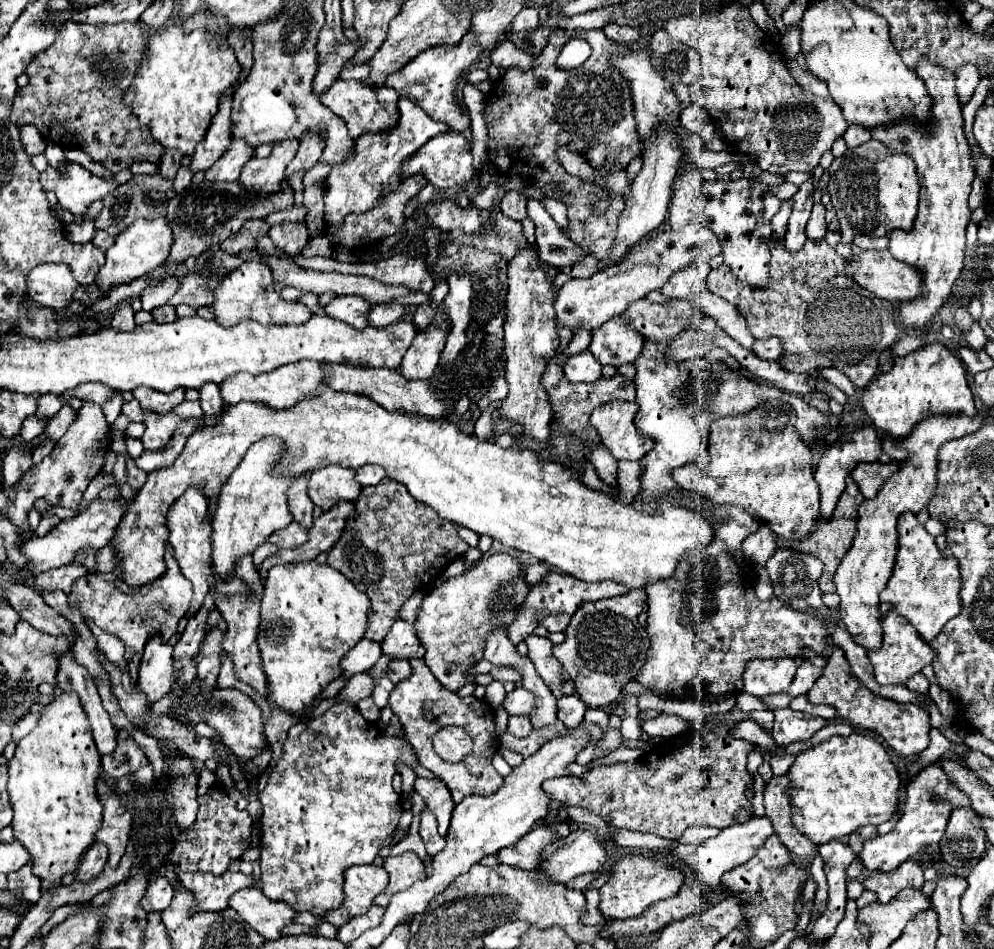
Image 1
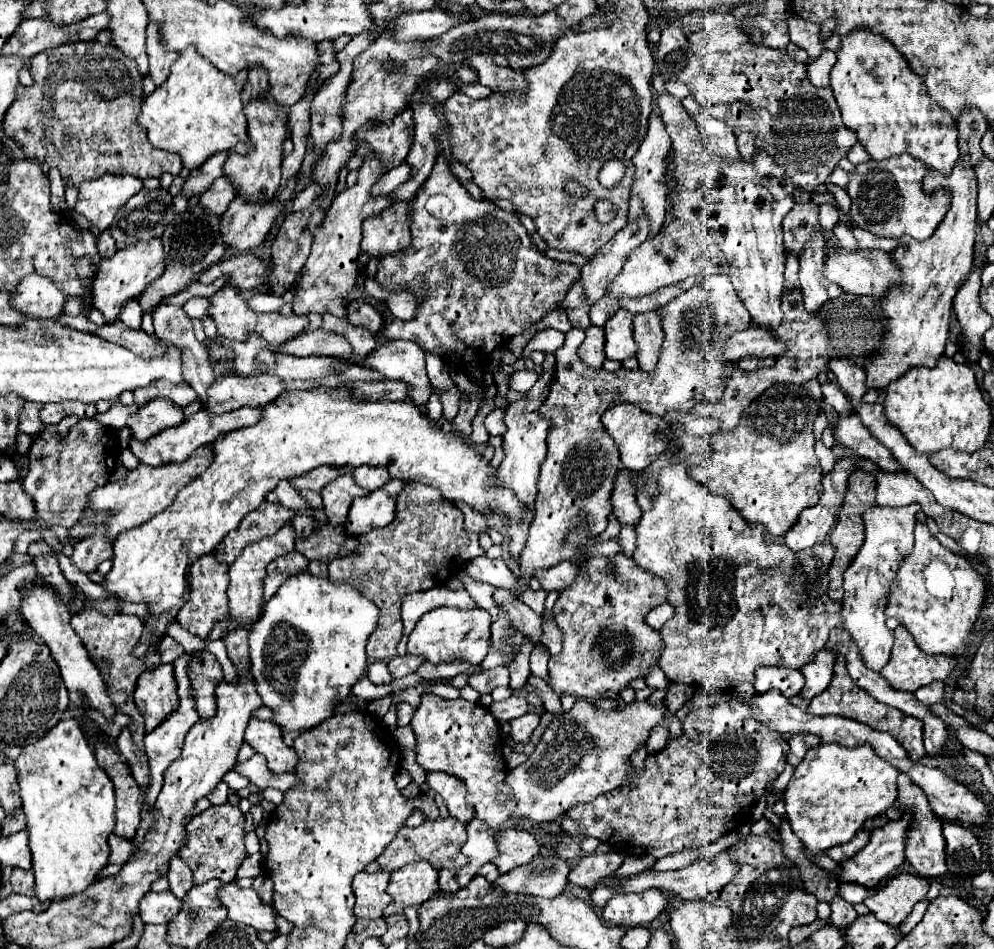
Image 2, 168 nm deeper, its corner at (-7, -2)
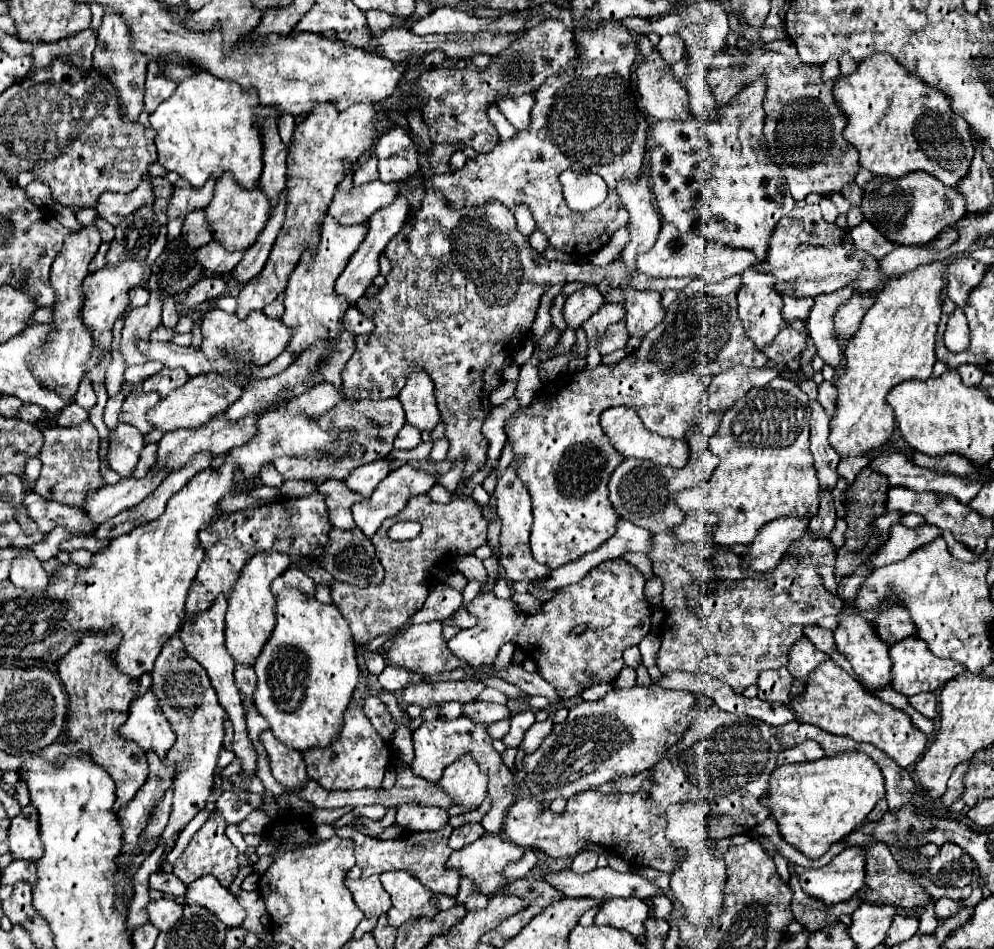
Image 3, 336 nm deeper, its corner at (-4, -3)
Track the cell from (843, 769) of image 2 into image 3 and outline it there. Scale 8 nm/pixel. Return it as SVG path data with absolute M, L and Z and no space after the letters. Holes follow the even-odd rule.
M844 752L816 762L778 766L770 774L768 794L762 798L762 806L778 822L780 836L786 844L806 858L818 860L834 842L846 838L866 820L876 802L884 798L884 792L880 768L866 754Z

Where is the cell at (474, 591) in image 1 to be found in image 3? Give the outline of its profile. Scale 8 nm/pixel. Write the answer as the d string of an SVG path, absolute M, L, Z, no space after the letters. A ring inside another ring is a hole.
M428 622L428 624L418 624L410 626L404 634L400 634L394 644L388 648L388 662L400 668L406 668L410 672L416 672L420 676L432 676L448 670L456 670L464 666L462 660L458 660L446 646L446 640L442 638L442 624L440 622Z

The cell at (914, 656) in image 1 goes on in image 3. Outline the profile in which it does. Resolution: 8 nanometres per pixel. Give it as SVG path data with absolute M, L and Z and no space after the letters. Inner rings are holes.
M906 638L898 644L894 644L890 648L890 658L894 662L892 666L892 678L894 678L894 690L904 694L904 696L916 696L918 692L936 692L940 690L946 682L950 682L950 678L956 678L960 674L966 672L964 666L960 666L960 662L956 660L944 660L944 658L936 658L930 650L928 644L920 638Z

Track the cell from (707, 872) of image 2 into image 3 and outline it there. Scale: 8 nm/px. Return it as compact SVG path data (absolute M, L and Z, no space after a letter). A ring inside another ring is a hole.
M596 868L588 874L576 874L572 870L552 872L544 876L550 886L556 886L568 898L642 898L650 900L652 896L662 894L652 882L638 874L620 874L606 868Z

